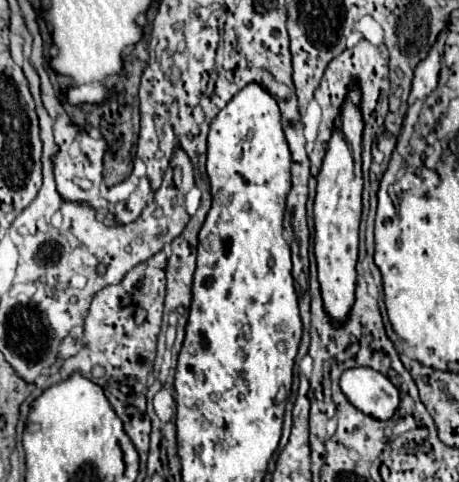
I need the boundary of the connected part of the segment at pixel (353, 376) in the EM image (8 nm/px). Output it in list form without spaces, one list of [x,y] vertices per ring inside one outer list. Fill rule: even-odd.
[[[369,367],[347,369],[341,375],[341,389],[347,399],[357,405],[365,415],[377,417],[381,421],[393,417],[400,404],[400,392],[389,378]],[[363,369],[363,371],[361,371]]]

